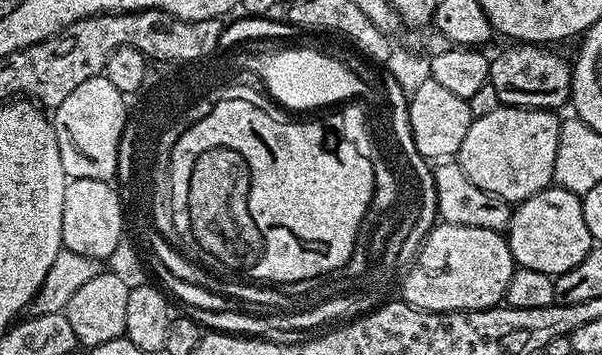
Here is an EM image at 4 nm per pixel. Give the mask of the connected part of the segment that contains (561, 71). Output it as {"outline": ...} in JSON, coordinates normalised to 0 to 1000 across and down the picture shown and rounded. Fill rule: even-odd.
{"outline":[[[855,121],[854,135],[841,135],[814,175],[811,234],[824,254],[829,296],[844,304],[904,304],[929,310],[942,301],[950,242],[950,180],[922,138],[897,124]]]}

